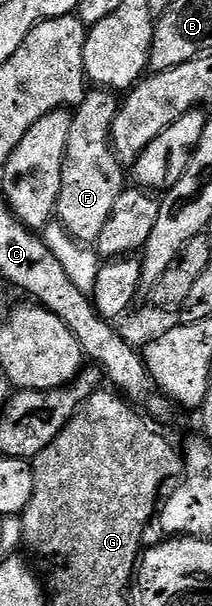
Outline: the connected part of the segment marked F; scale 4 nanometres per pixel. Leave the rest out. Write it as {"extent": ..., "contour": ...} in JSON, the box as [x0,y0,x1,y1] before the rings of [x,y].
{"extent":[55,89,125,245],"contour":[[[91,89],[84,94],[83,102],[71,117],[69,145],[65,149],[61,193],[55,206],[55,215],[67,234],[84,245],[98,244],[101,229],[105,229],[105,221],[109,221],[109,213],[113,213],[117,197],[121,197],[125,190],[125,167],[115,155],[115,148],[111,146],[113,121],[120,106],[120,100],[112,92]]]}

